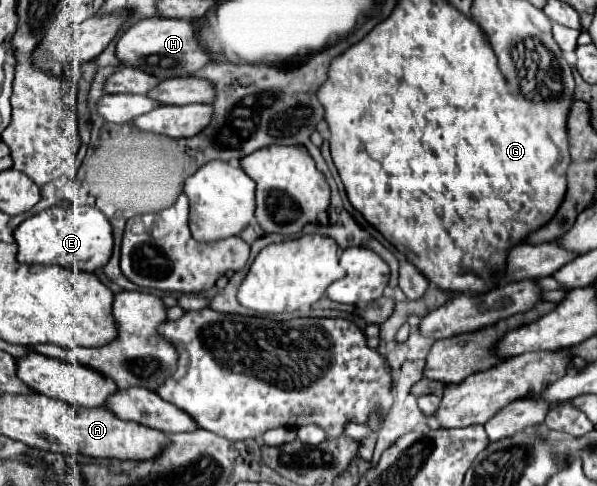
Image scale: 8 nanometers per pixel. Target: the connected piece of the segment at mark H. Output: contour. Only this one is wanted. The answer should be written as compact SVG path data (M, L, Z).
M165 17L139 19L131 27L127 27L123 35L117 39L115 55L123 65L155 75L157 79L187 77L211 61L211 57L197 43L195 25L191 25L189 21L165 19Z

